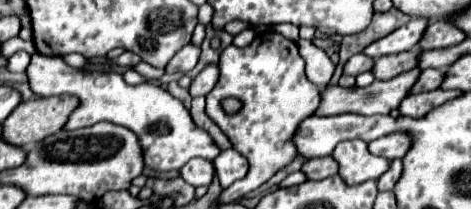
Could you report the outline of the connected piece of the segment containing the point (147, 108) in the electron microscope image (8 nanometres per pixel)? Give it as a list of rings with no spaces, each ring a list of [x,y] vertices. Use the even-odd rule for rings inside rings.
[[[35,52],[27,66],[27,76],[31,90],[39,96],[61,96],[75,94],[81,98],[79,110],[71,114],[65,130],[75,130],[83,126],[91,126],[100,121],[109,121],[133,130],[143,146],[143,158],[149,168],[155,172],[181,170],[191,158],[199,156],[205,160],[215,160],[219,156],[219,148],[213,138],[195,126],[189,110],[173,98],[165,88],[155,84],[135,84],[129,86],[121,74],[115,72],[97,72],[91,68],[71,68],[61,58],[51,58]]]

